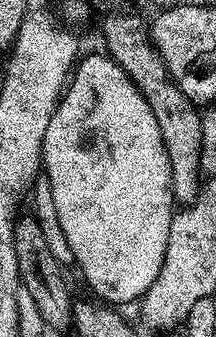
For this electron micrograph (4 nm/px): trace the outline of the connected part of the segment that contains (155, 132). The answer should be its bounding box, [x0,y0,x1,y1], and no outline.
[42,52,176,307]

